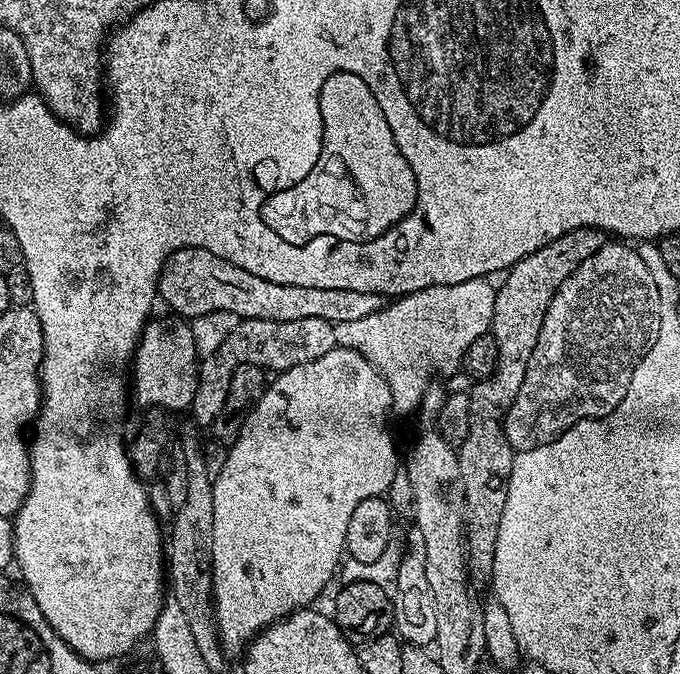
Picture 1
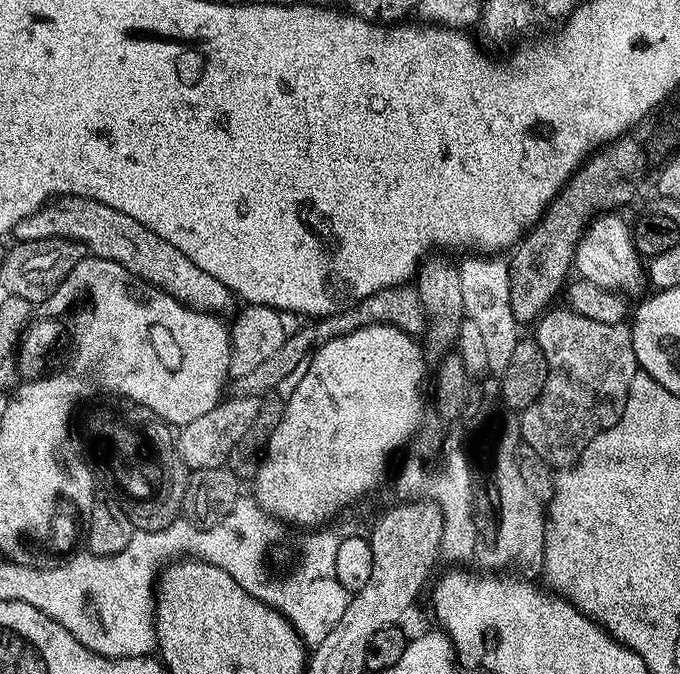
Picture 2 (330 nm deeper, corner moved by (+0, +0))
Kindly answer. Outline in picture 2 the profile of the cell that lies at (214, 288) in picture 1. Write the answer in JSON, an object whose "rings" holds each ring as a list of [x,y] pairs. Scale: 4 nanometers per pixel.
{"rings":[[[85,196],[55,197],[34,210],[34,214],[22,218],[22,222],[13,226],[10,236],[16,242],[34,242],[55,236],[77,240],[91,255],[118,262],[118,266],[122,266],[138,279],[145,280],[147,284],[153,284],[158,290],[170,294],[185,308],[213,314],[233,311],[232,291],[222,286],[218,278],[213,278],[211,274],[206,274],[206,270],[194,266],[194,262],[190,262],[190,258],[186,258],[186,254],[178,250],[178,246],[170,246],[166,238],[162,238],[154,230],[146,230],[146,226],[142,226],[142,222],[134,222],[130,214],[122,214],[122,210],[114,210],[114,206],[106,206],[97,200]]]}

